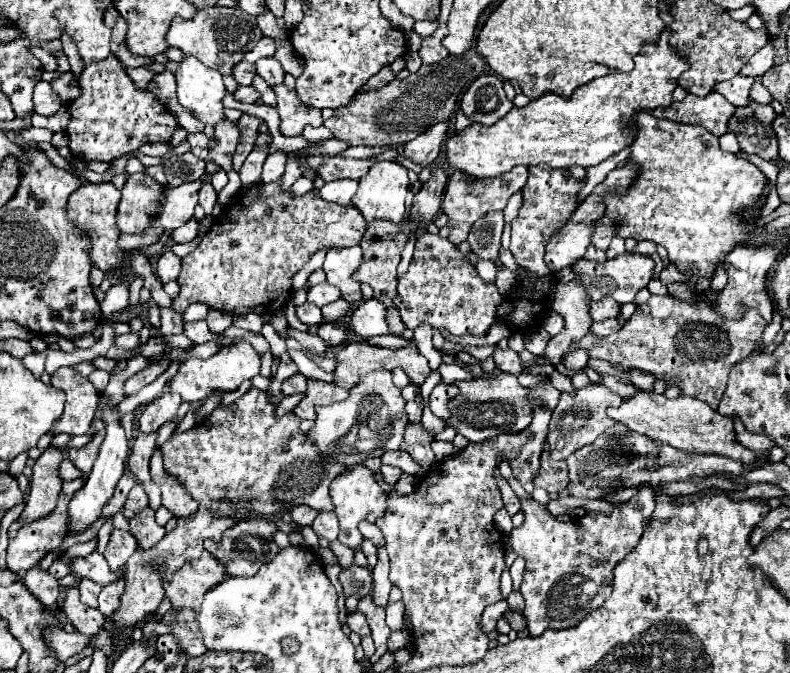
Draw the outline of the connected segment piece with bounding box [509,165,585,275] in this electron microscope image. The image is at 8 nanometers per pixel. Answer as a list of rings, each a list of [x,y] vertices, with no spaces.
[[[549,165],[529,167],[527,185],[523,187],[523,207],[519,210],[517,218],[511,222],[509,249],[515,255],[517,263],[531,275],[551,273],[544,262],[545,247],[551,239],[551,233],[557,233],[575,211],[577,193],[581,189],[583,177],[585,177],[583,167],[569,167],[569,169],[553,169]]]

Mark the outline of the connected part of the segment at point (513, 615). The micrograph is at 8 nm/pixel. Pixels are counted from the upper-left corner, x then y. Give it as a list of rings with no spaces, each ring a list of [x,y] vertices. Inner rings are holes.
[[[508,609],[504,614],[503,616],[506,617],[506,619],[508,620],[511,628],[515,631],[521,631],[525,628],[527,628],[527,625],[526,625],[526,620],[525,618],[523,617],[523,615],[515,612],[515,611],[512,611],[510,609]]]

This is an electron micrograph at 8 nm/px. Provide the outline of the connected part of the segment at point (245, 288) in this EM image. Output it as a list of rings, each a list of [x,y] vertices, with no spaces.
[[[280,180],[264,185],[259,184],[259,191],[253,195],[244,193],[251,187],[243,188],[242,193],[239,193],[239,199],[236,195],[231,203],[225,205],[221,217],[215,219],[213,227],[207,231],[199,247],[181,259],[181,273],[177,277],[177,283],[181,289],[177,297],[173,297],[173,305],[171,305],[177,313],[183,313],[191,303],[203,303],[211,309],[231,313],[231,315],[245,315],[249,311],[259,315],[271,315],[287,303],[289,291],[291,291],[291,277],[319,249],[359,245],[367,223],[361,217],[361,213],[357,213],[357,207],[329,203],[309,193],[295,196],[290,190],[283,191],[280,184]]]

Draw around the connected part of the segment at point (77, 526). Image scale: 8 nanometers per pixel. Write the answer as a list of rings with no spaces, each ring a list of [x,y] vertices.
[[[105,407],[103,411],[103,421],[105,421],[105,441],[101,443],[101,449],[99,449],[99,457],[95,459],[95,465],[91,469],[91,473],[87,475],[87,481],[85,485],[73,493],[71,501],[69,501],[69,525],[67,525],[67,537],[73,537],[73,535],[79,535],[83,533],[85,529],[89,529],[99,517],[101,517],[101,511],[103,511],[103,505],[113,497],[113,491],[117,487],[117,481],[121,479],[121,475],[125,473],[125,461],[127,461],[127,455],[129,455],[129,445],[127,445],[127,437],[125,437],[125,431],[123,427],[119,425],[119,415],[117,415],[117,407]]]

